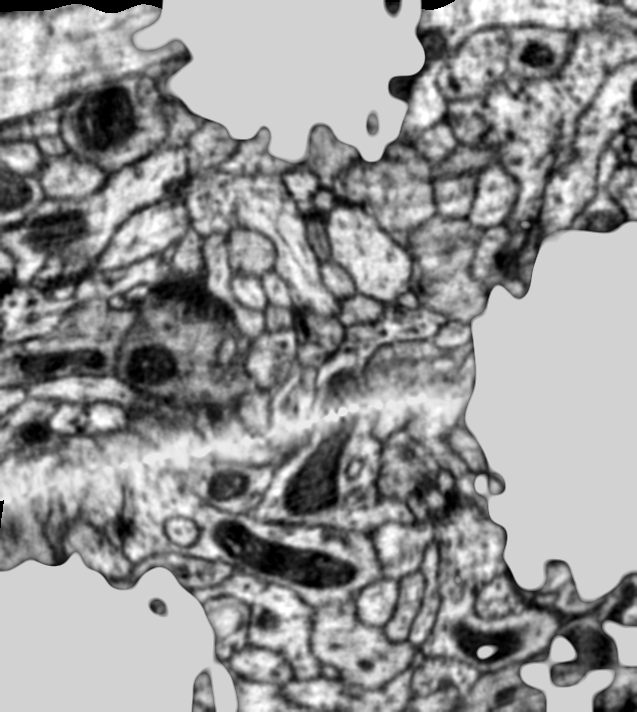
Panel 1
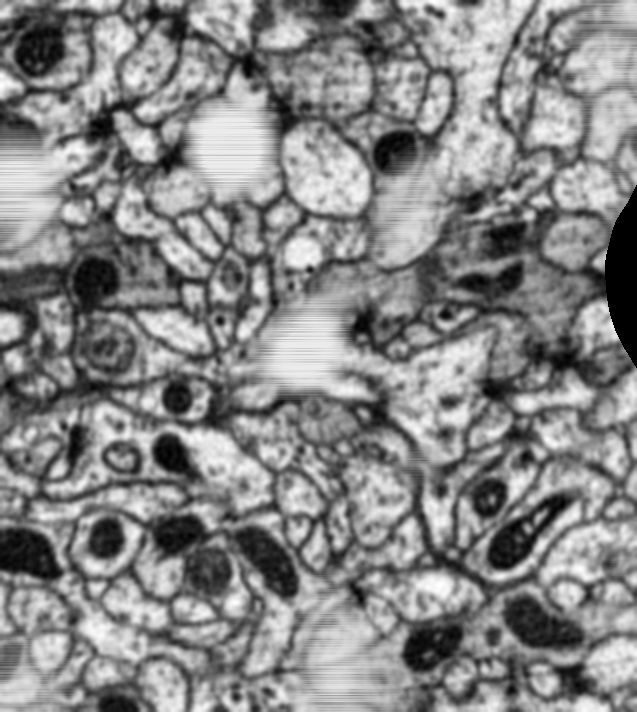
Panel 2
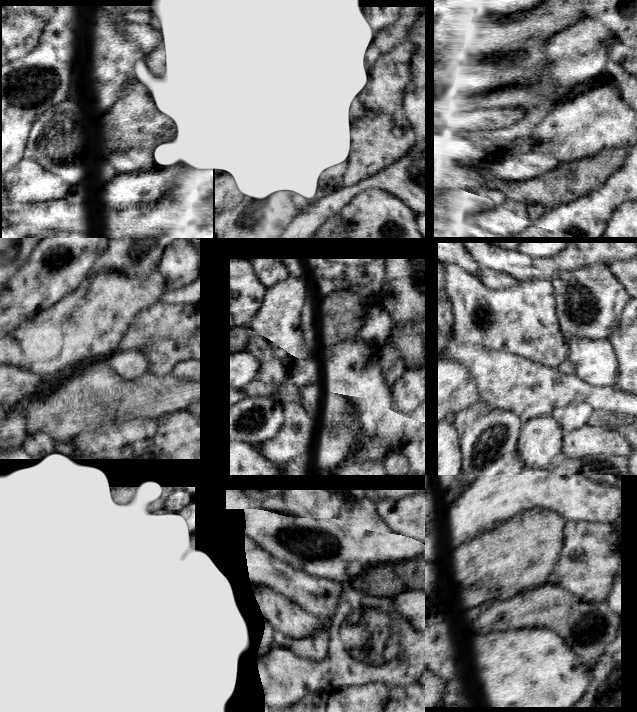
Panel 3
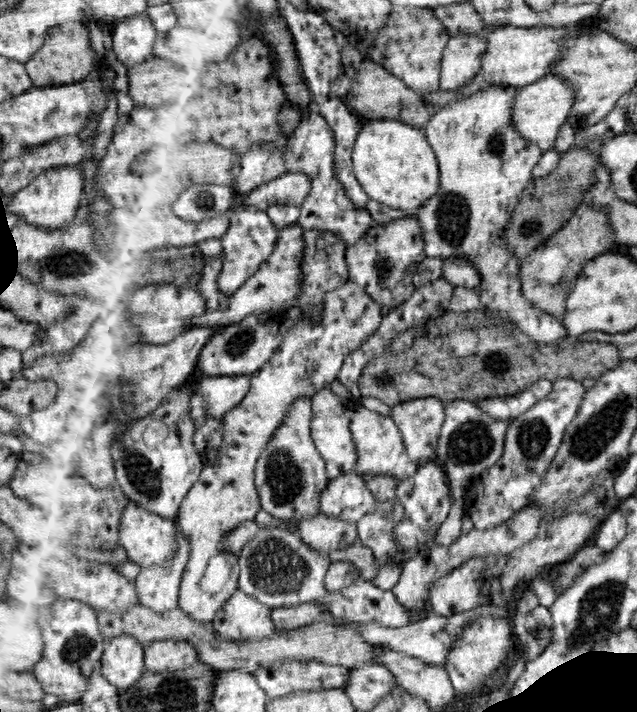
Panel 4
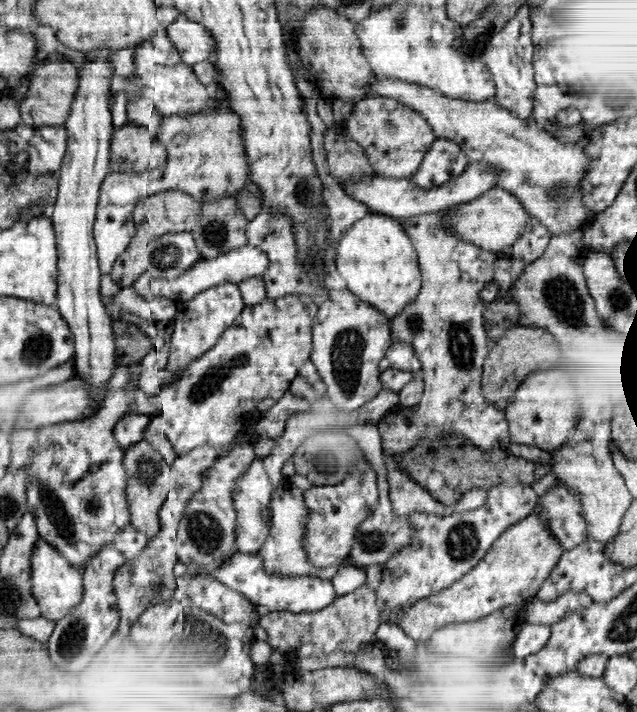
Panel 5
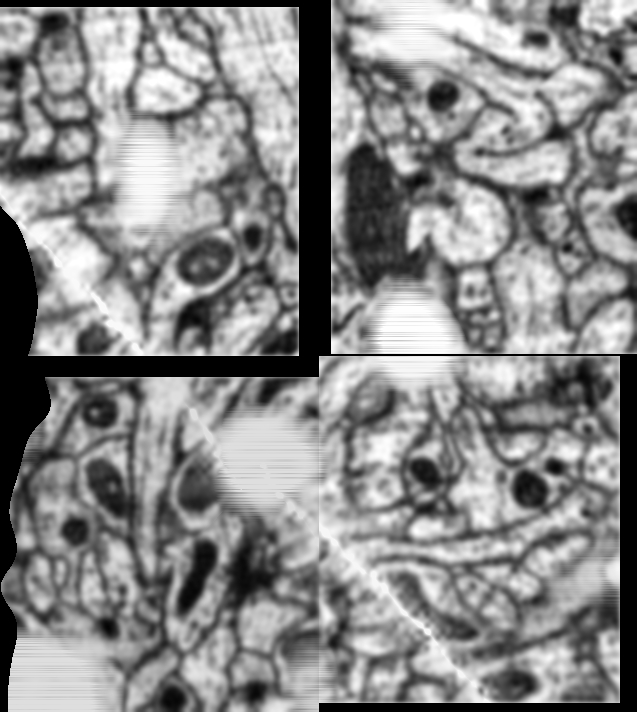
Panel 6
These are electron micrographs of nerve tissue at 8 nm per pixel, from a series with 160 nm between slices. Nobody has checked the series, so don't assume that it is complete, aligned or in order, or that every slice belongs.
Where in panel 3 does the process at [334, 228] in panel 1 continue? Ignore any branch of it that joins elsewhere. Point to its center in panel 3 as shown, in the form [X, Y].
[528, 677]

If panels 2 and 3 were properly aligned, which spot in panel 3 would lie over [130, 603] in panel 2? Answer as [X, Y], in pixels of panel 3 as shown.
[616, 380]

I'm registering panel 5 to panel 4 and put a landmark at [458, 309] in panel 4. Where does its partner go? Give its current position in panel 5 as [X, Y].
[404, 402]

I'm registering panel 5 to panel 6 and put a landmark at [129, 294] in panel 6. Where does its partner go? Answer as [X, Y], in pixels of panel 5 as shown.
[96, 312]

